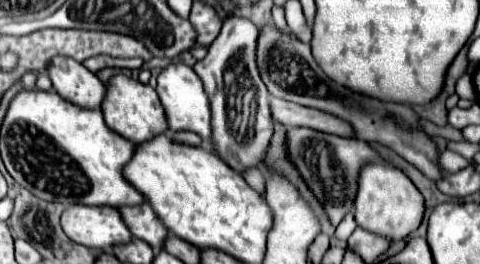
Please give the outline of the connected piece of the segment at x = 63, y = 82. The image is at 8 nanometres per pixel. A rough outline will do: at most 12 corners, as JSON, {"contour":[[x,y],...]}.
{"contour":[[52,58],[48,76],[68,102],[100,108],[106,86],[80,62]]}

